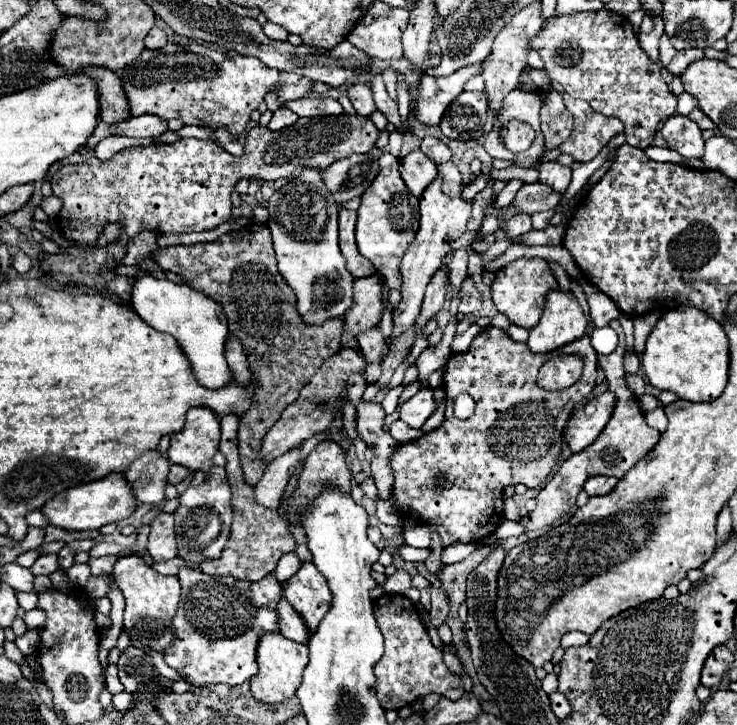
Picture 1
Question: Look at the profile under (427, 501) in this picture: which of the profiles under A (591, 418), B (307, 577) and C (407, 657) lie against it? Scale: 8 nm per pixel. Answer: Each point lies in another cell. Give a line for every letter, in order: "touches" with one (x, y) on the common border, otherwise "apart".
A: touches (565, 427)
B: apart
C: apart

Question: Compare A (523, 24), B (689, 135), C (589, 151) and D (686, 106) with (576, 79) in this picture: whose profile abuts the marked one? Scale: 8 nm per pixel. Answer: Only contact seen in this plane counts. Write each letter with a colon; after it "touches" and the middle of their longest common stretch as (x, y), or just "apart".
A: touches (533, 37)
B: touches (668, 117)
C: touches (596, 110)
D: touches (676, 104)

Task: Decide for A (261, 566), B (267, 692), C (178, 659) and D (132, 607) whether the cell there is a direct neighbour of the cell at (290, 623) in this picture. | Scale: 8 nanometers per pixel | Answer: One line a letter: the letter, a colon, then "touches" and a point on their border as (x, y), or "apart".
A: apart
B: touches (292, 640)
C: touches (278, 615)
D: apart

